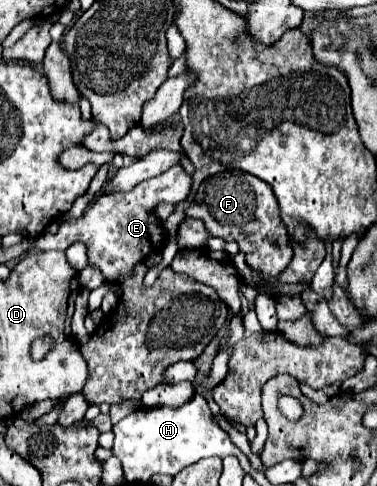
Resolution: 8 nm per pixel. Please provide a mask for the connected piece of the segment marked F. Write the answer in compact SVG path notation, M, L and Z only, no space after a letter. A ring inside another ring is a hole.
M225 170L201 182L193 204L185 210L187 218L201 218L211 236L219 236L225 242L237 242L239 252L245 254L245 262L251 270L261 274L271 284L271 296L303 294L309 284L281 284L277 276L287 268L293 258L293 248L287 240L287 228L279 218L279 204L267 182L245 174L241 170Z

